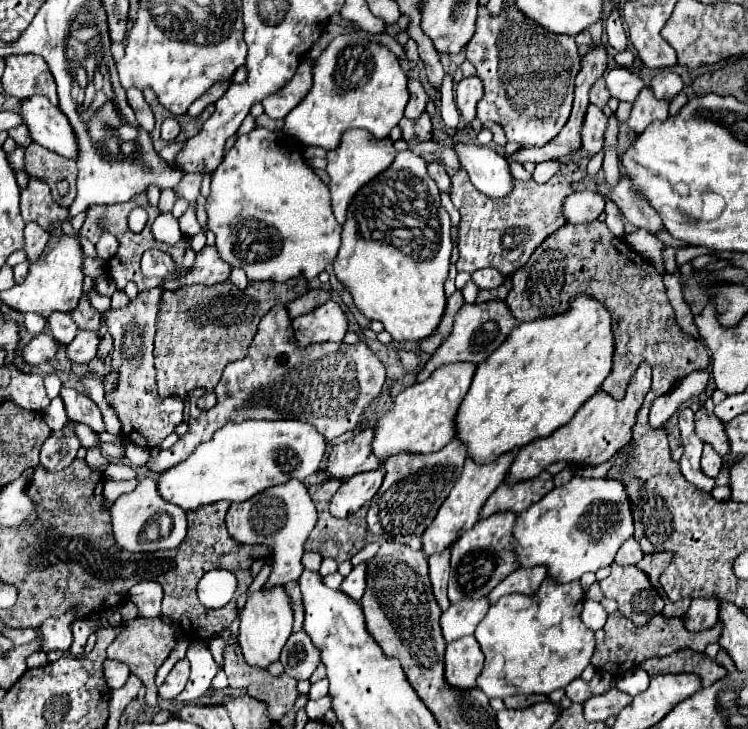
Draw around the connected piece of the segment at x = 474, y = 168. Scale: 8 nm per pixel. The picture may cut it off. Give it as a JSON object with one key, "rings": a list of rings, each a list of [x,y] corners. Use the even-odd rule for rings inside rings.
{"rings":[[[458,144],[458,160],[468,172],[472,184],[492,200],[502,200],[514,190],[514,176],[504,156],[490,146]]]}

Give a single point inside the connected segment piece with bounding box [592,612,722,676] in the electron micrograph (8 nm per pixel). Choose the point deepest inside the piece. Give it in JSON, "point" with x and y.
{"point":[625,645]}

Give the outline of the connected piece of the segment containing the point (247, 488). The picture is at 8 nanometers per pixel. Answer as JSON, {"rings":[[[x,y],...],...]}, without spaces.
{"rings":[[[246,420],[222,426],[212,440],[200,444],[188,460],[168,468],[158,490],[162,498],[184,508],[196,510],[202,504],[218,500],[244,502],[270,486],[286,484],[286,480],[304,480],[314,474],[326,454],[326,438],[308,422],[300,420]]]}

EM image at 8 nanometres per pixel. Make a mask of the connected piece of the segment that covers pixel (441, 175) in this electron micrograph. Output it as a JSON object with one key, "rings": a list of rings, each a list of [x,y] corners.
{"rings":[[[430,164],[428,166],[428,174],[430,174],[430,178],[438,184],[438,188],[440,188],[440,192],[446,192],[446,194],[450,194],[450,176],[448,176],[448,172],[446,172],[446,168],[442,166],[442,164]]]}

